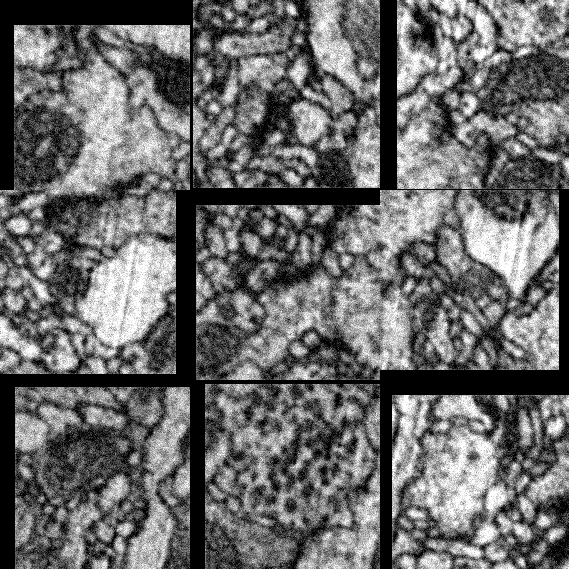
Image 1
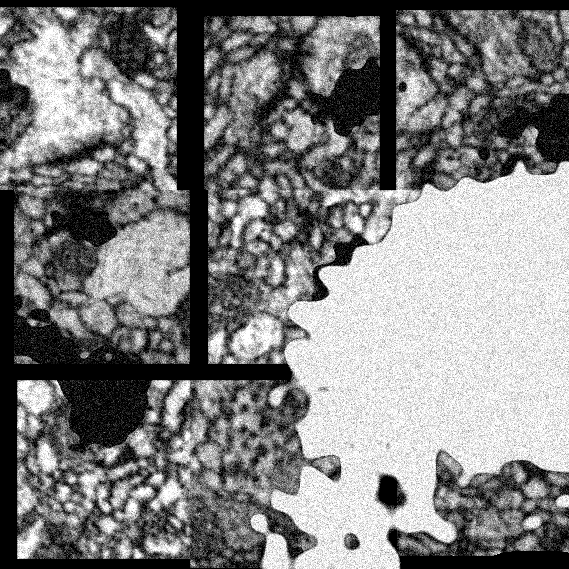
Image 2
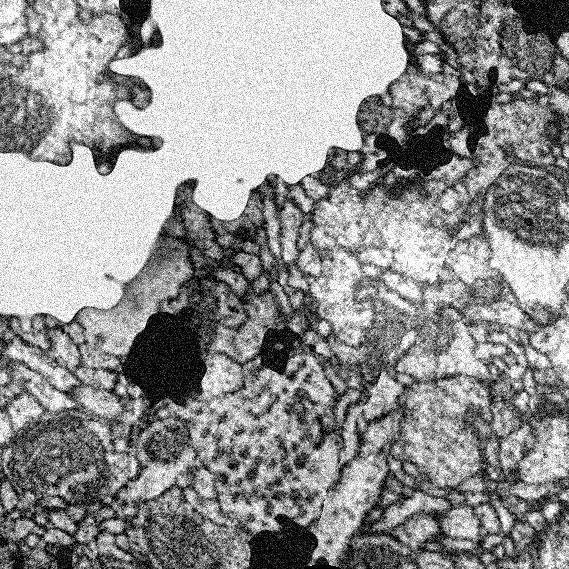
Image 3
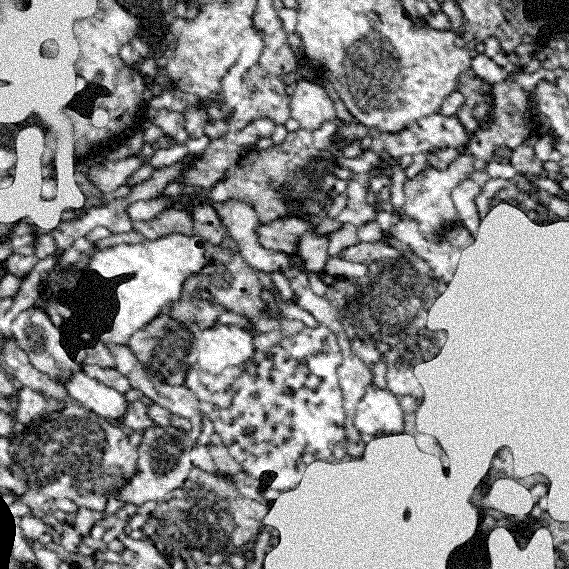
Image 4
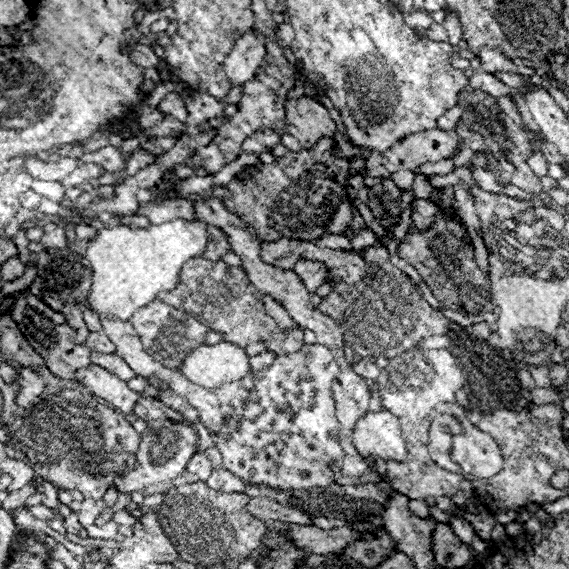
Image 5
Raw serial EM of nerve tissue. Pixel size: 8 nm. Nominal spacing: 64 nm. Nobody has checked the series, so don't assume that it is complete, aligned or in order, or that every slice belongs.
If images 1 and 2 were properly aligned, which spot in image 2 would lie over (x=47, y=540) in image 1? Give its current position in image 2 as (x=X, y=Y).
(x=57, y=502)

